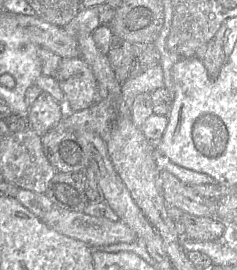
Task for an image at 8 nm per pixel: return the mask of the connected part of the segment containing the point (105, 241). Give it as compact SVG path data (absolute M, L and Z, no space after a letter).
M54 206L41 221L55 231L92 248L137 240L136 233L117 219L94 217L58 206Z

